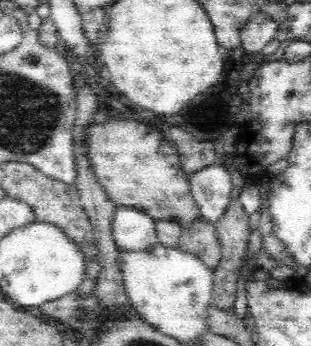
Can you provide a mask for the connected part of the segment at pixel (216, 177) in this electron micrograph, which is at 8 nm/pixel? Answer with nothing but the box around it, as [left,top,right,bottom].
[187,164,231,224]

